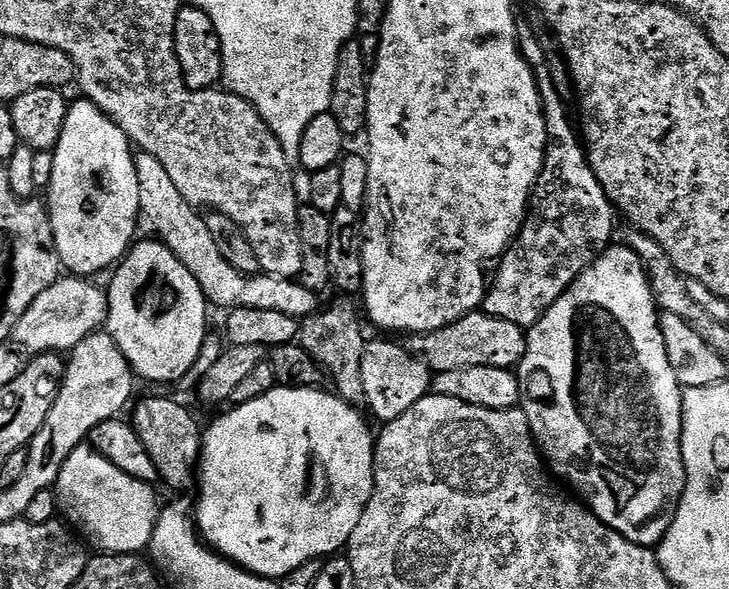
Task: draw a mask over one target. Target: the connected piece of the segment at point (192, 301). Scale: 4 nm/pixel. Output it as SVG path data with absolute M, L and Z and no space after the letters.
M159 239L144 240L136 244L124 256L124 261L112 273L112 280L106 287L108 297L108 319L106 331L114 338L118 350L132 367L133 373L144 380L153 380L156 384L168 384L171 380L180 380L196 364L200 351L204 348L204 339L208 336L208 311L210 305L204 296L198 278L182 266L182 262Z

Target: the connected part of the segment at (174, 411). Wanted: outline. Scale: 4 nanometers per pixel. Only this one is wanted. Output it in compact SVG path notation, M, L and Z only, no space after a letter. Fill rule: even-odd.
M148 396L145 400L137 399L131 409L130 423L142 438L142 446L150 453L156 467L159 483L173 488L173 493L180 494L183 488L193 487L194 477L200 462L200 445L202 443L202 424L192 417L192 412L184 404L171 400L168 396Z

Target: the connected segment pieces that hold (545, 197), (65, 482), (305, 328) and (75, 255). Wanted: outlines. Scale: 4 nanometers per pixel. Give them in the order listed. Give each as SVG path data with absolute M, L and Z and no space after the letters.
M545 95L544 121L548 131L548 149L544 155L544 165L540 176L536 179L536 187L532 190L530 203L524 217L524 225L520 227L520 235L505 251L498 261L500 269L496 277L491 277L490 287L487 289L482 305L483 311L494 318L502 318L506 322L514 322L519 328L529 329L538 323L558 302L560 295L573 284L580 273L584 272L599 258L601 252L613 243L612 203L606 198L598 178L594 178L594 170L588 161L588 154L584 151L581 137L578 135L577 125L568 117L569 105L560 96Z
M91 446L76 448L70 454L70 458L66 458L56 479L54 491L63 519L93 549L96 547L97 553L130 556L143 553L147 549L150 538L154 534L158 515L158 503L156 504L156 496L152 493L154 491L153 485L143 484L141 480L130 478L130 474L122 474L122 470L118 470L118 466L114 466L114 462L102 458L102 454L98 454Z
M336 300L333 304L328 304L321 307L319 310L312 313L311 316L303 317L302 323L300 324L300 334L298 337L298 343L301 344L302 347L310 354L310 358L314 358L320 364L321 368L327 372L328 377L332 380L332 386L335 392L335 395L339 396L340 399L347 402L347 404L351 404L353 406L360 406L364 404L364 399L366 398L366 386L362 382L362 354L364 353L364 345L366 343L366 335L364 336L364 328L360 325L360 316L361 313L358 311L356 313L356 308L352 304L347 304L344 300Z
M73 103L68 110L68 121L62 126L62 138L52 152L54 170L52 171L52 233L56 252L61 265L72 274L95 274L102 266L112 266L116 256L132 244L132 216L141 215L138 198L138 174L134 167L134 148L126 142L124 131L110 120L97 104Z

